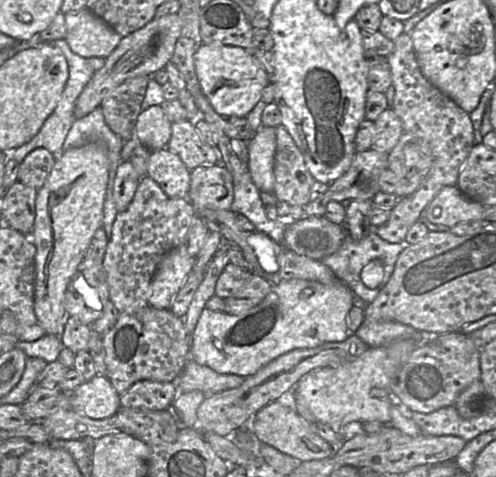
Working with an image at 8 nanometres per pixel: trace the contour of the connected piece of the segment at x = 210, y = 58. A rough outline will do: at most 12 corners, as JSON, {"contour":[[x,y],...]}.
{"contour":[[202,44],[194,65],[221,116],[247,117],[268,73],[250,51]]}

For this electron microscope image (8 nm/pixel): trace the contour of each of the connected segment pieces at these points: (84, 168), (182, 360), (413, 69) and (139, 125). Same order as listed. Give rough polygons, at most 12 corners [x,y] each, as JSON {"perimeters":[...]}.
{"perimeters":[[[61,152],[36,196],[34,312],[62,336],[65,292],[102,227],[109,159]],[[147,305],[102,337],[119,395],[171,382],[190,355],[184,318]],[[410,35],[387,59],[391,108],[434,156],[372,228],[401,243],[475,144],[469,113],[422,75]],[[160,105],[141,112],[135,137],[150,151],[166,148],[172,123]]]}

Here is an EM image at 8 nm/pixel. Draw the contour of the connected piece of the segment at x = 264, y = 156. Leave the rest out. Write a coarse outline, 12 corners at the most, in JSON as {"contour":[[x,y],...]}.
{"contour":[[261,126],[247,145],[260,192],[273,193],[276,127]]}

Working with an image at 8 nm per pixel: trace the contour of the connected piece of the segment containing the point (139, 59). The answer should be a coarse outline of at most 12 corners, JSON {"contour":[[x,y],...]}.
{"contour":[[178,14],[122,37],[74,105],[75,119],[118,85],[171,62]]}

